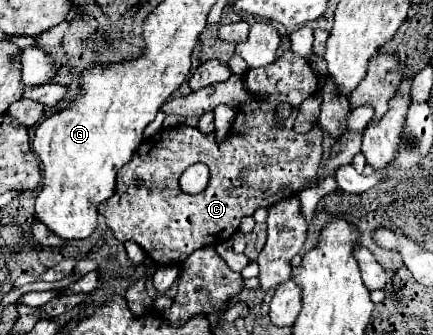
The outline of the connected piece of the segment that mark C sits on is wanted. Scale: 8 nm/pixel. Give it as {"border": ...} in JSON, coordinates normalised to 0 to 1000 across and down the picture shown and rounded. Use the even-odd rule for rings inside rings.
{"border":[[[658,152],[626,194],[575,206],[566,218],[566,254],[594,296],[561,313],[547,331],[538,385],[515,433],[497,421],[497,403],[469,403],[460,397],[460,385],[436,373],[372,385],[367,397],[339,409],[312,451],[307,475],[275,504],[261,588],[229,612],[229,636],[242,648],[242,666],[266,696],[266,707],[279,725],[312,719],[335,749],[335,761],[349,779],[358,779],[358,791],[409,791],[418,761],[441,761],[464,737],[520,725],[543,701],[557,654],[566,642],[584,642],[594,618],[621,624],[626,612],[635,612],[635,600],[649,600],[654,588],[672,588],[672,576],[691,576],[714,546],[727,552],[723,528],[737,504],[737,469],[746,457],[741,385],[727,379],[709,403],[691,403],[677,391],[677,361],[695,301],[732,272],[737,230],[727,230],[727,218],[718,212],[718,200],[700,170],[681,164],[677,152]],[[644,307],[667,307],[677,319],[677,337],[654,361],[635,355],[635,331]],[[446,487],[473,487],[483,499],[483,552],[473,570],[455,582],[423,576],[413,558],[418,516]]]}

